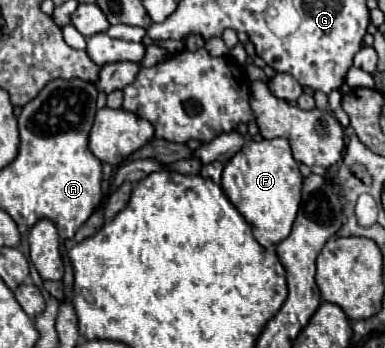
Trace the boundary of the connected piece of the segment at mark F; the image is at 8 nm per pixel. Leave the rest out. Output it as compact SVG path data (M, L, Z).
M272 138L250 142L240 152L234 154L230 162L226 162L222 172L222 190L238 210L246 222L260 232L254 232L254 238L264 246L270 248L282 242L292 228L301 204L302 174L298 162L292 158L290 144L286 138Z

